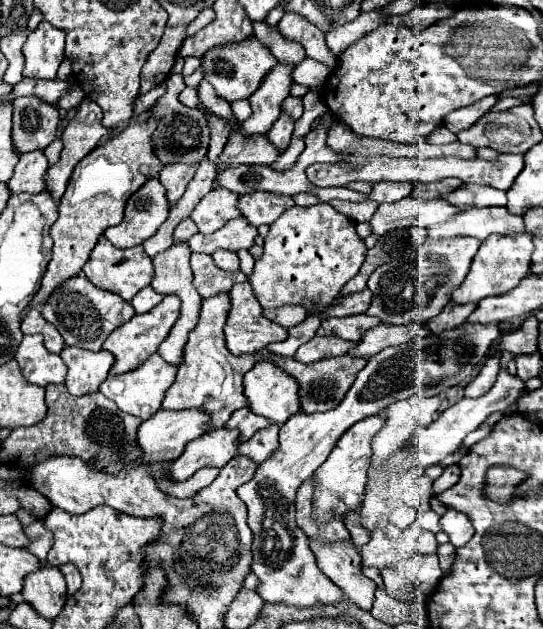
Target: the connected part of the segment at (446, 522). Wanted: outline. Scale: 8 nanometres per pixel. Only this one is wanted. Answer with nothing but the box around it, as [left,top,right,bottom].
[441,508,475,548]

